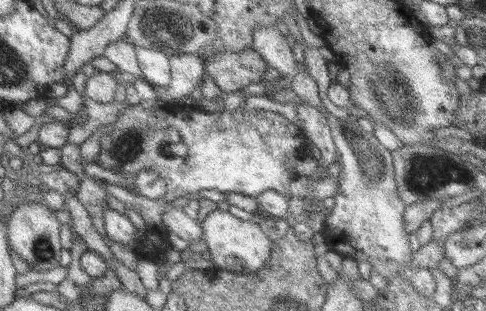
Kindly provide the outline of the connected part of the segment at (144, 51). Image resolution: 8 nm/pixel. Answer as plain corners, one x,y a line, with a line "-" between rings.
135,46
135,53
143,78
157,88
165,89
171,81
169,56
159,50

